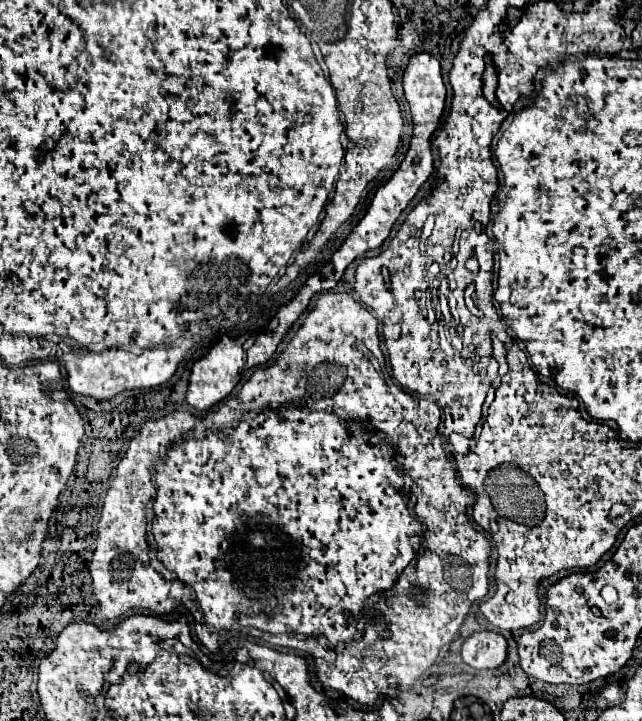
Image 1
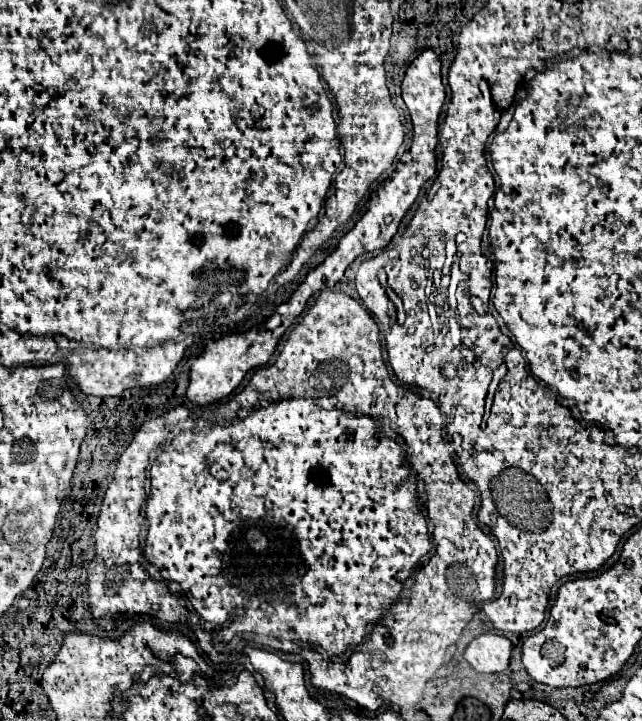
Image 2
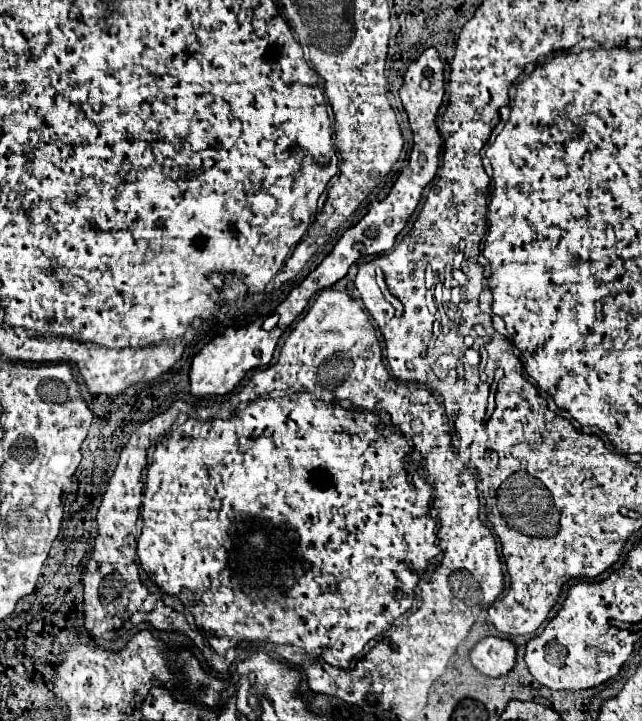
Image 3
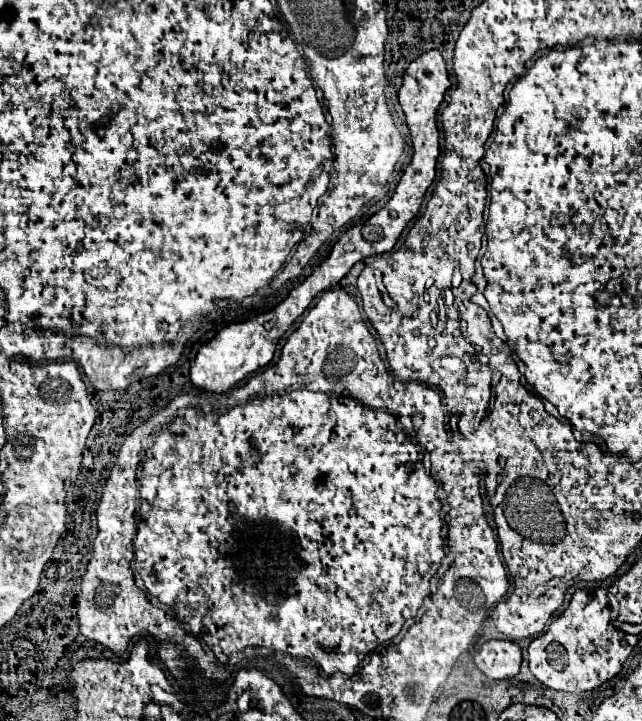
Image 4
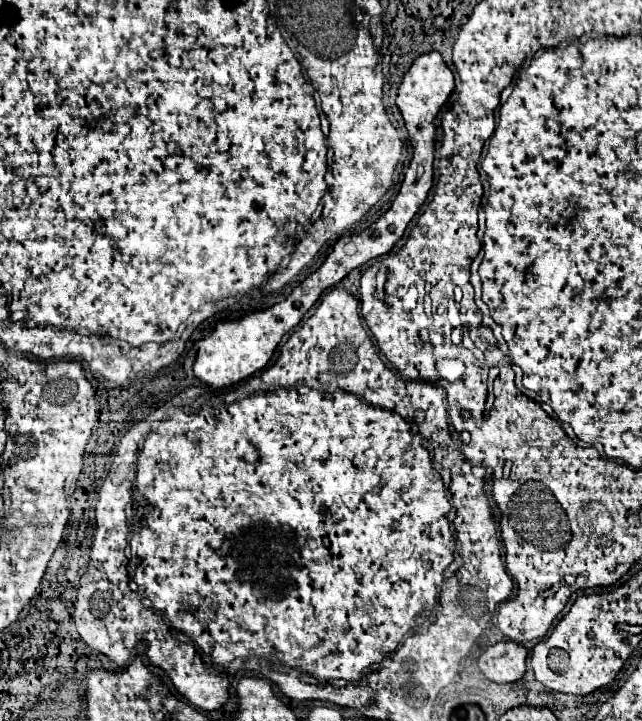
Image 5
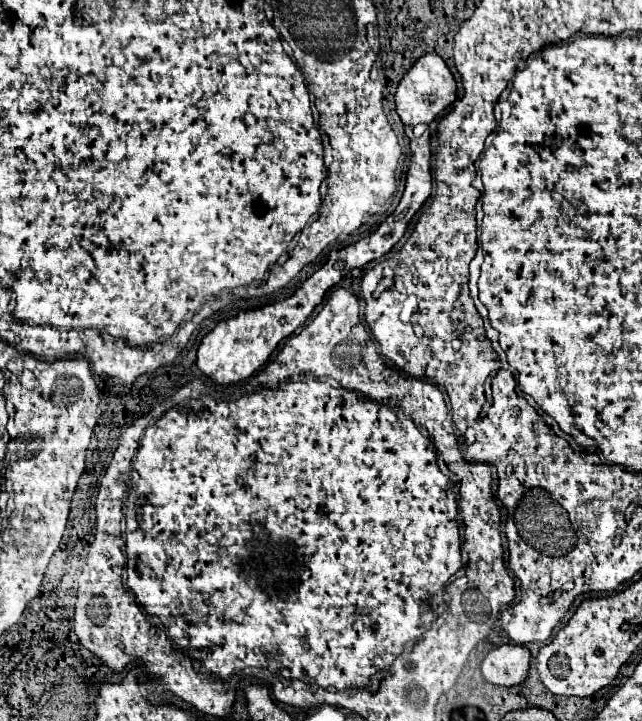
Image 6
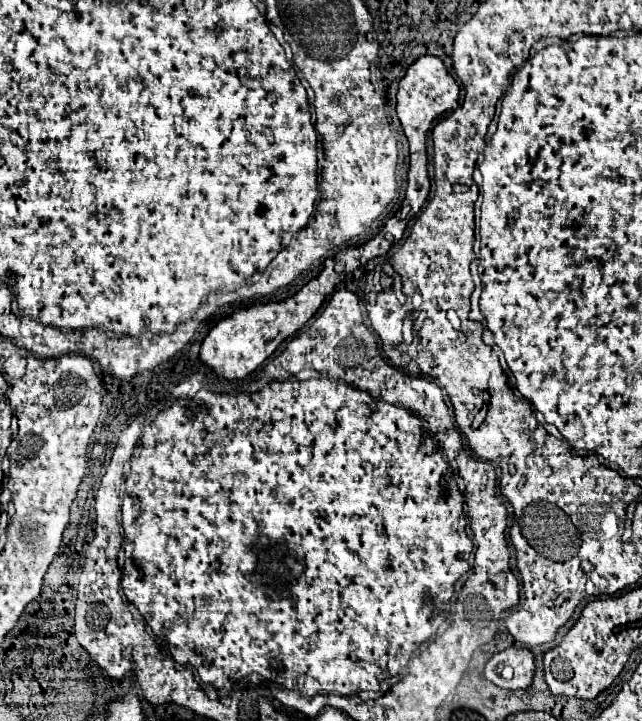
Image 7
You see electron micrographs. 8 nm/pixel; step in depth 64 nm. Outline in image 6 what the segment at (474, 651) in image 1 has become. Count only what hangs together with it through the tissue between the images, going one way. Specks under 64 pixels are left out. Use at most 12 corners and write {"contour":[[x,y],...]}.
{"contour":[[502,644],[482,660],[482,676],[498,686],[526,680],[526,646]]}

